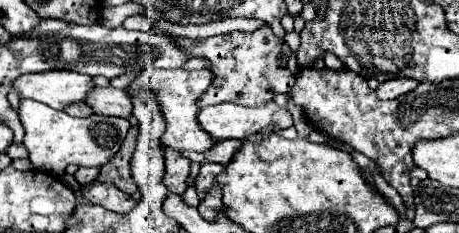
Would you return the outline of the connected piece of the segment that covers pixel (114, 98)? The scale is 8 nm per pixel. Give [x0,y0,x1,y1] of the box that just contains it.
[87,87,133,117]

